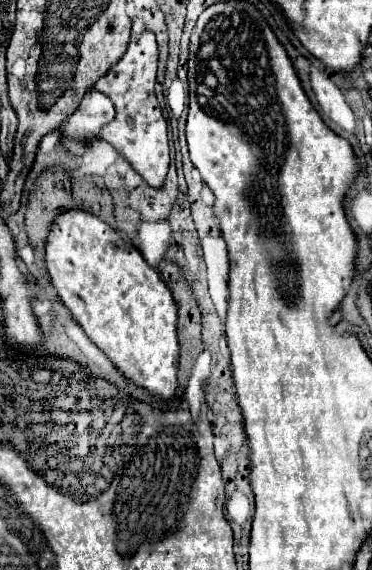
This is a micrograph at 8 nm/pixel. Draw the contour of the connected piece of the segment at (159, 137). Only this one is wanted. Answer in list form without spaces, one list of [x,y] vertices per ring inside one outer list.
[[[148,31],[134,33],[124,57],[96,81],[96,89],[106,93],[116,107],[116,117],[110,125],[102,129],[104,141],[108,141],[114,149],[118,149],[126,161],[144,177],[144,181],[152,187],[160,187],[166,181],[168,173],[168,123],[164,111],[158,105],[154,85],[156,85],[156,37]]]

